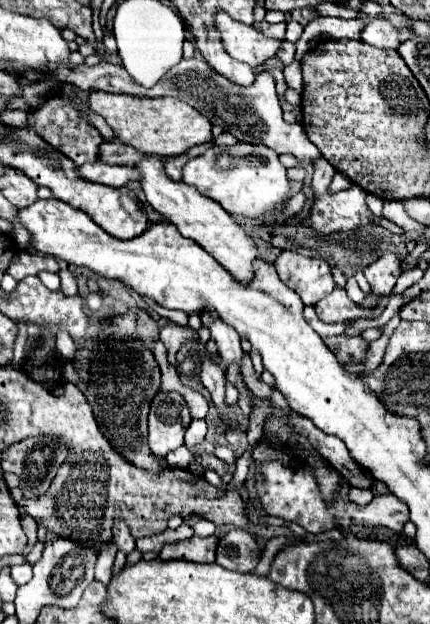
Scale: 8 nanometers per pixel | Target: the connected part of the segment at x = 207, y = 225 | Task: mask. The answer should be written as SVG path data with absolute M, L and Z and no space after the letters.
M145 158L137 168L143 174L141 186L145 190L147 202L161 216L165 216L171 224L175 224L183 236L187 236L187 238L195 240L199 246L203 246L233 276L235 282L249 284L251 278L255 276L253 262L259 258L259 250L257 250L253 238L233 220L233 216L227 214L217 202L199 194L199 190L195 190L193 186L169 180L161 158Z

